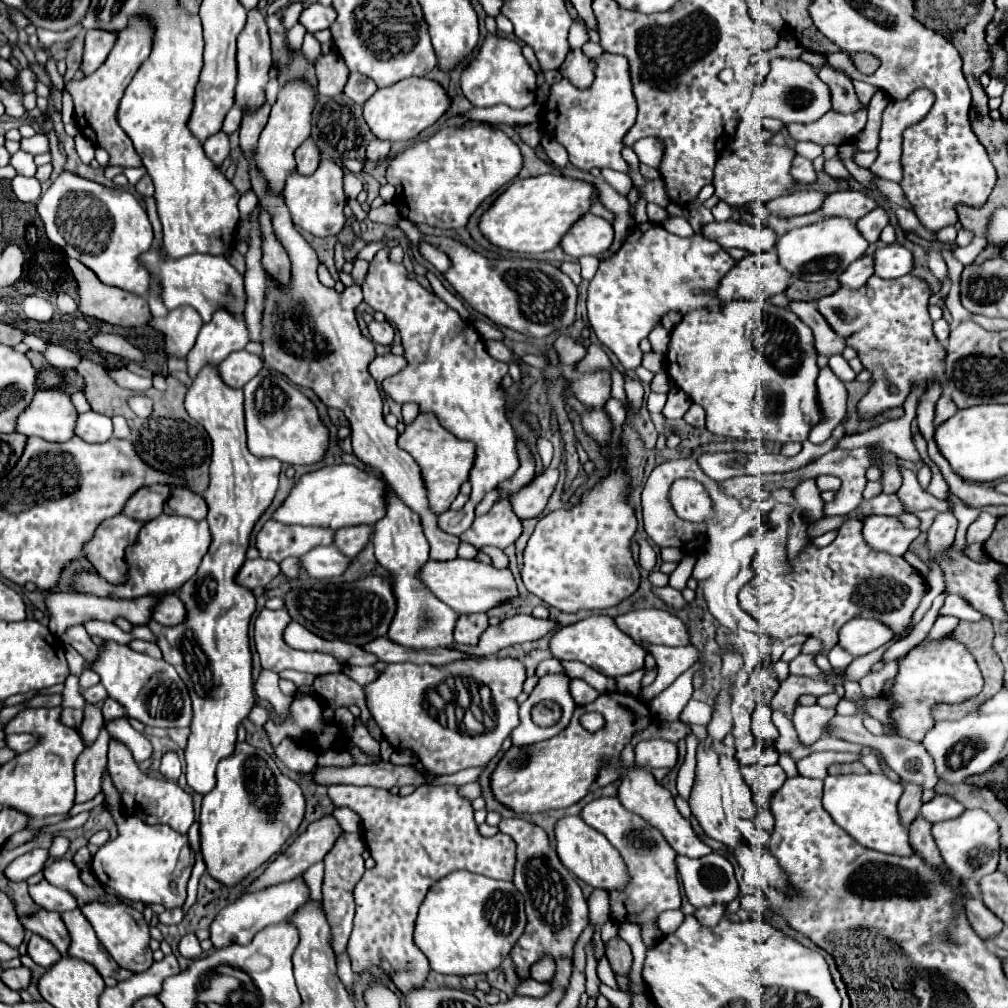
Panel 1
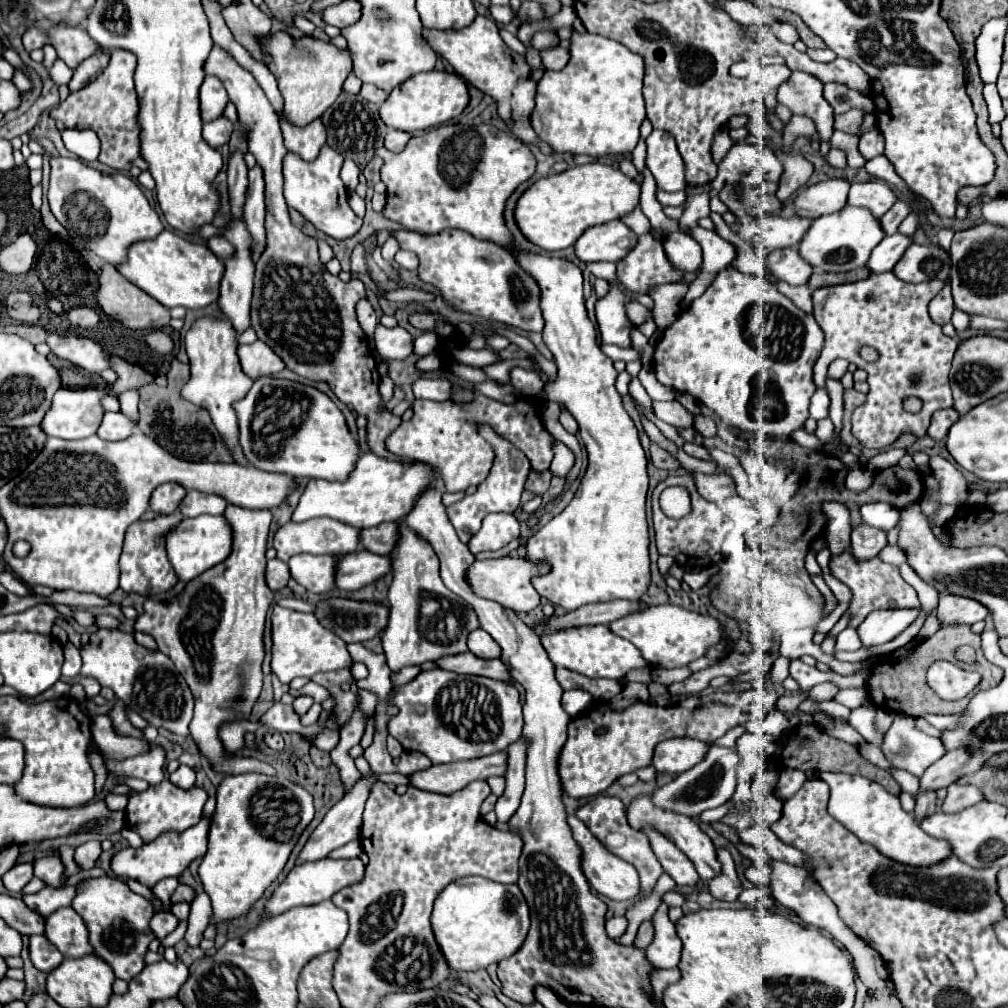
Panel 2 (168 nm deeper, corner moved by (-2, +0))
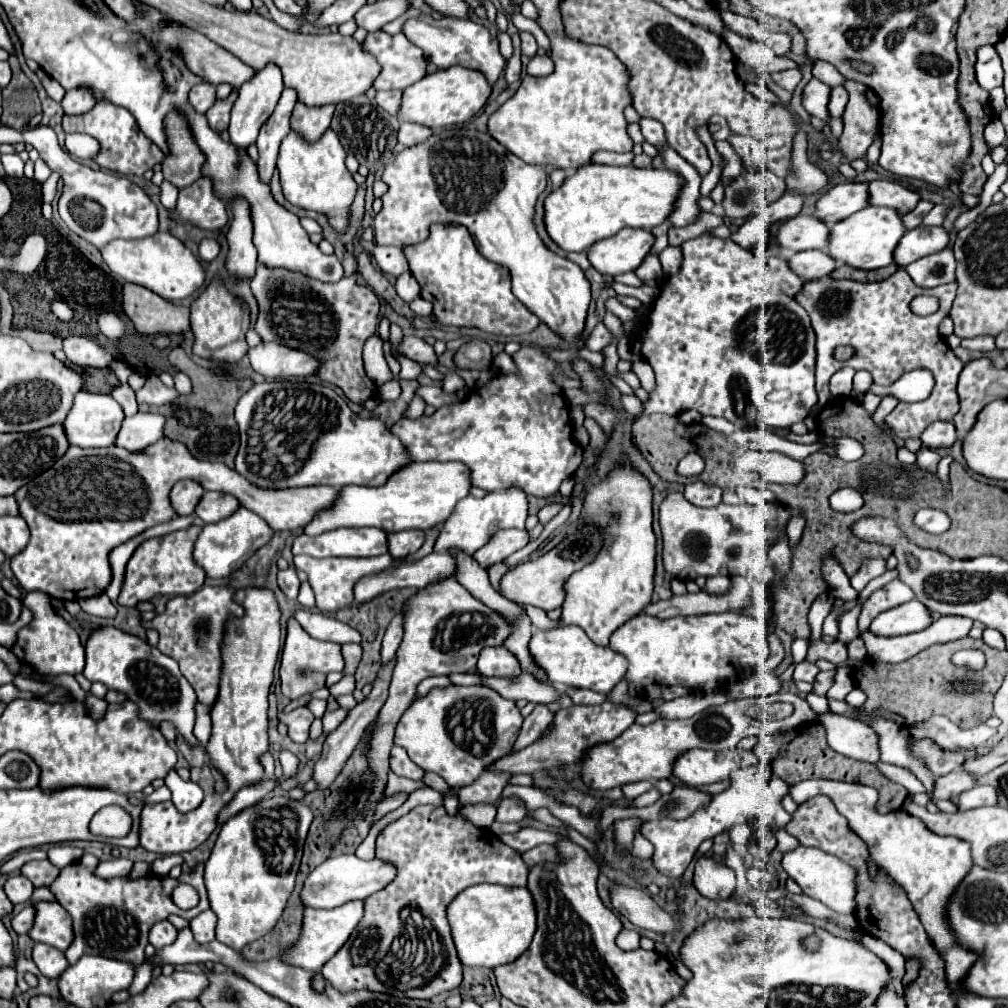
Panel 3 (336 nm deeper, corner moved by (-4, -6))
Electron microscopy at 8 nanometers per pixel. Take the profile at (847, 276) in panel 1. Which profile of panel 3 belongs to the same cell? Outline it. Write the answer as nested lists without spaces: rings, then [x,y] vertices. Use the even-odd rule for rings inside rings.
[[[918,226],[918,228],[906,232],[904,238],[900,238],[900,242],[896,244],[894,264],[904,268],[910,262],[914,262],[916,258],[934,254],[934,252],[946,248],[946,244],[948,244],[948,232],[942,226],[936,226],[936,228]]]

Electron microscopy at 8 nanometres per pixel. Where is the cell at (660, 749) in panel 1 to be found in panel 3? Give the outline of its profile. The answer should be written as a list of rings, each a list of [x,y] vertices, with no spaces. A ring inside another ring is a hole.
[[[688,750],[676,758],[672,776],[688,786],[702,786],[724,780],[730,770],[738,766],[738,754],[734,750],[712,752],[712,750]]]

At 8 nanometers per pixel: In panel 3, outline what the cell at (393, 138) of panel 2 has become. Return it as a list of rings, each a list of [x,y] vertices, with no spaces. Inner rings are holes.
[[[404,122],[400,126],[400,130],[398,130],[398,142],[402,146],[408,146],[410,148],[410,146],[416,146],[416,144],[428,140],[430,134],[432,134],[432,130],[426,128],[426,126],[418,126],[418,124],[412,124],[412,122]]]

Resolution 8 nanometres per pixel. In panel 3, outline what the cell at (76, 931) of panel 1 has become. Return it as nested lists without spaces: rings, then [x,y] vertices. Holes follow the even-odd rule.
[[[36,902],[36,922],[28,936],[34,942],[50,944],[62,952],[68,950],[74,938],[72,918],[58,902]]]

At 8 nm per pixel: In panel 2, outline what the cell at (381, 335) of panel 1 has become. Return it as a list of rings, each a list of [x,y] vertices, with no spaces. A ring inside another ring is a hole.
[[[378,324],[374,334],[374,350],[382,360],[404,360],[412,354],[414,340],[410,332],[400,326],[386,328]]]

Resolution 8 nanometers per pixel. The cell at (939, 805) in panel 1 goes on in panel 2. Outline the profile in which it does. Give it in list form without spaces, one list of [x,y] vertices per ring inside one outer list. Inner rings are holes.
[[[950,784],[948,786],[948,796],[942,804],[942,812],[954,814],[954,812],[962,812],[968,806],[974,806],[978,802],[982,802],[984,794],[980,788],[976,786],[960,786],[960,784]]]

